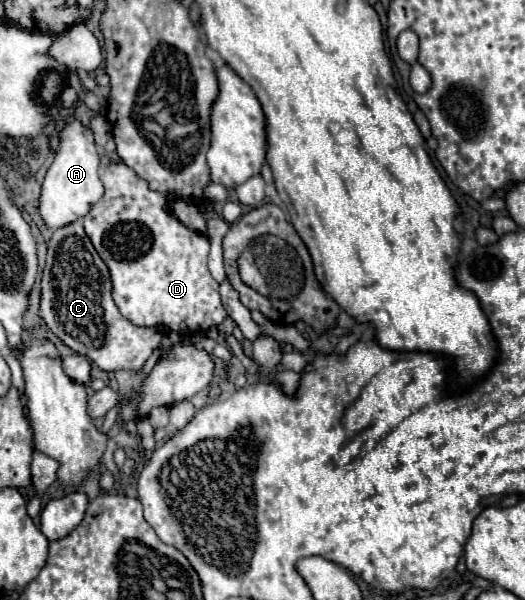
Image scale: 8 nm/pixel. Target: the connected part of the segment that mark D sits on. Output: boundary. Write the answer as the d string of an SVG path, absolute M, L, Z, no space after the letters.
M111 163L105 167L101 181L105 193L83 217L83 225L93 247L109 267L113 281L113 301L121 315L133 325L165 327L163 331L175 331L179 335L203 333L211 327L219 327L227 313L219 301L219 283L207 269L209 239L177 221L167 207L167 195L151 191L143 179L135 179L135 173L125 163Z

